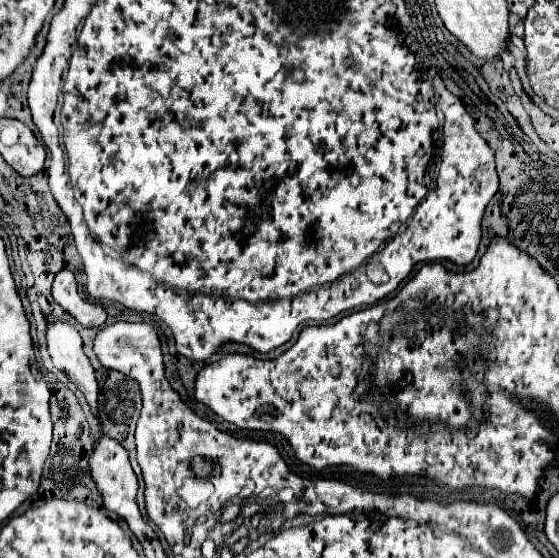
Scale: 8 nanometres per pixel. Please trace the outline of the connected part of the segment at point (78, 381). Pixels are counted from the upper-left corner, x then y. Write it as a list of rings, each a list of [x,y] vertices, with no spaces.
[[[50,323],[46,331],[48,351],[54,365],[84,393],[94,417],[98,417],[98,383],[94,367],[82,351],[82,339],[70,323]]]

